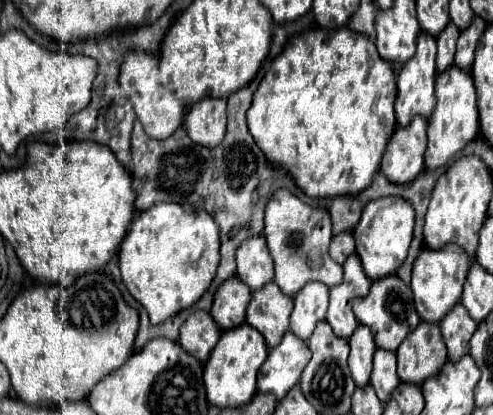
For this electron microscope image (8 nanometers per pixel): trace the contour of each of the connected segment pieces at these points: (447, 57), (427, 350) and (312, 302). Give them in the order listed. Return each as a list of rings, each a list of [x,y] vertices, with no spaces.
[[[448,23],[446,29],[436,37],[438,43],[438,55],[436,55],[436,69],[438,73],[446,71],[452,61],[454,61],[454,53],[456,53],[456,39],[460,35],[460,29],[454,23]]]
[[[422,321],[410,339],[396,351],[398,375],[404,383],[422,385],[426,379],[438,375],[442,365],[448,361],[446,345],[438,323]]]
[[[308,281],[302,291],[294,297],[292,311],[292,333],[302,341],[308,341],[316,323],[326,319],[328,309],[328,287],[318,281]]]

